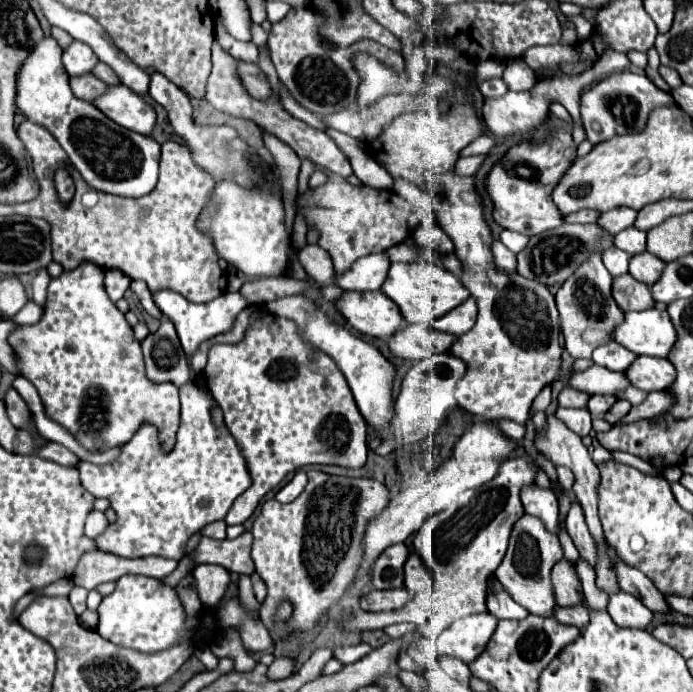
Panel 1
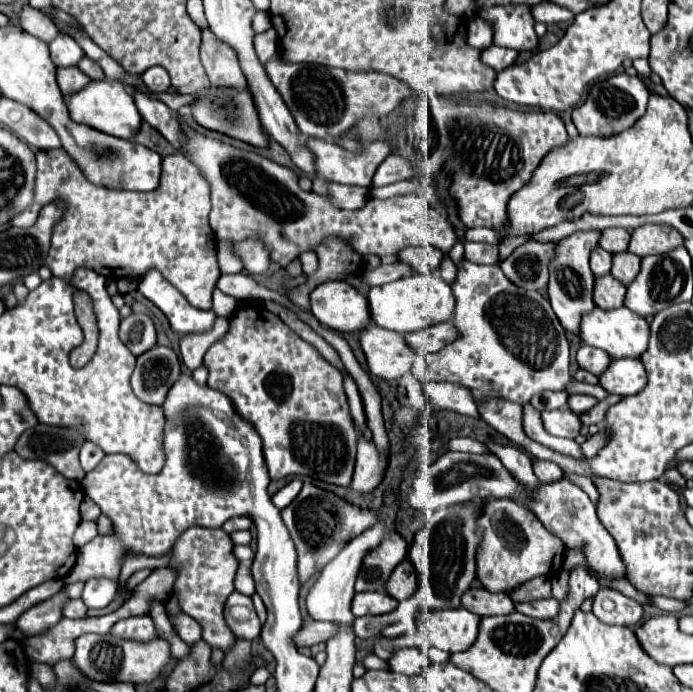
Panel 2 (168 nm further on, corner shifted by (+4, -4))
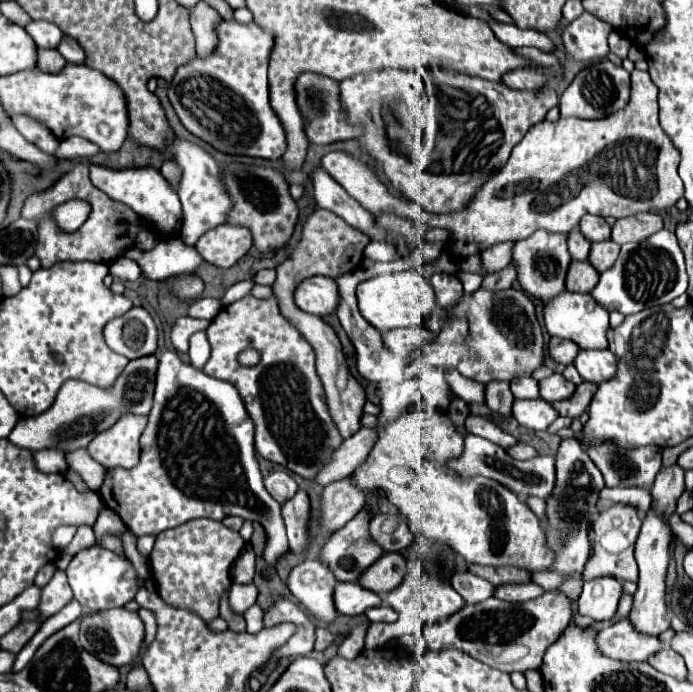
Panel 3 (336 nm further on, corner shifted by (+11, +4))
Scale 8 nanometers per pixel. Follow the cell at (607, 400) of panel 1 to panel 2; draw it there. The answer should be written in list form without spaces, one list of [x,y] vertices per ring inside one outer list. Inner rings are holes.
[[[571,395],[571,401],[569,401],[569,407],[571,411],[575,411],[577,415],[583,415],[587,413],[589,409],[593,409],[599,401],[591,395]]]

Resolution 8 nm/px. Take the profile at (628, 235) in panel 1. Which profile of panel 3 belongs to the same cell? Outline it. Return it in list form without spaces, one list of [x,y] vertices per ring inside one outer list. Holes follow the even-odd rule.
[[[584,215],[580,221],[580,231],[590,243],[610,239],[610,225],[602,217],[596,217],[596,215]]]

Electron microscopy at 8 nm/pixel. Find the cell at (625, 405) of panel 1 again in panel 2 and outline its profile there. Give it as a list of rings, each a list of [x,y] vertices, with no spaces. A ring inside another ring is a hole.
[[[609,395],[607,399],[599,401],[599,405],[595,405],[595,409],[591,409],[589,413],[583,413],[583,415],[581,415],[583,425],[587,425],[587,427],[589,427],[589,425],[603,425],[603,423],[605,423],[605,415],[607,415],[609,407],[617,405],[621,399],[623,399],[621,395]]]

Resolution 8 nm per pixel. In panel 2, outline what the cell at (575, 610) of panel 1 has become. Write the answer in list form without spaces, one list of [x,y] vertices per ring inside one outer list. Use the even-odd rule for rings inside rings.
[[[551,597],[547,601],[531,601],[531,603],[517,603],[515,609],[527,617],[535,619],[555,619],[559,615],[559,603]]]

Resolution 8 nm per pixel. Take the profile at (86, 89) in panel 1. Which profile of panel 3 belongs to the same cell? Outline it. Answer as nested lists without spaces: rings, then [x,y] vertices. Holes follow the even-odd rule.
[[[38,49],[38,57],[36,57],[36,67],[40,71],[48,71],[48,73],[56,73],[66,65],[64,57],[56,51],[56,49]]]

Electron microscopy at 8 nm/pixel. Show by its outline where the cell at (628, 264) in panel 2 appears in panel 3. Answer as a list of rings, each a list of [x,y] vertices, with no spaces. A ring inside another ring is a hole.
[[[614,241],[592,243],[590,253],[588,253],[588,261],[592,267],[596,267],[598,273],[602,273],[604,269],[612,267],[612,261],[616,261],[618,251],[620,251],[620,245],[616,245]]]

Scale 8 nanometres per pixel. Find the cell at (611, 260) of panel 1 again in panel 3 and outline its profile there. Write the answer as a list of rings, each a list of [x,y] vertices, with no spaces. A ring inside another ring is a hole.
[[[572,229],[572,233],[568,233],[568,253],[572,259],[576,261],[586,261],[588,259],[588,249],[590,249],[590,241],[586,241],[586,237],[578,231]]]

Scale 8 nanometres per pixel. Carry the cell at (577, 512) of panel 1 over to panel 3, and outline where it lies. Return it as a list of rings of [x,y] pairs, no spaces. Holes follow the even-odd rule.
[[[548,591],[542,597],[524,603],[506,603],[490,597],[476,605],[464,605],[464,609],[434,625],[420,625],[418,633],[426,639],[428,649],[432,651],[460,649],[470,657],[504,673],[524,673],[542,665],[546,649],[560,637],[562,629],[570,623],[570,611],[572,603],[568,603],[566,597],[556,591]]]

